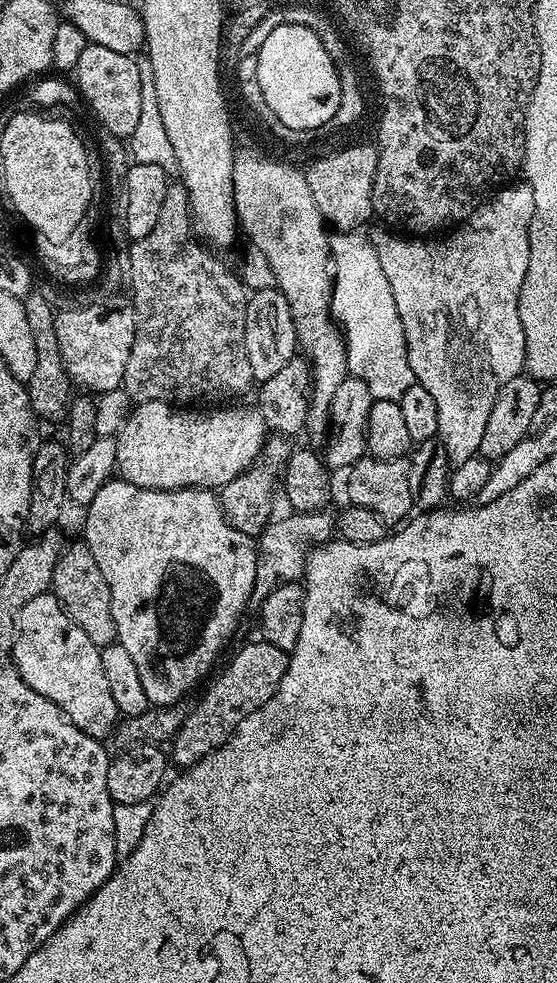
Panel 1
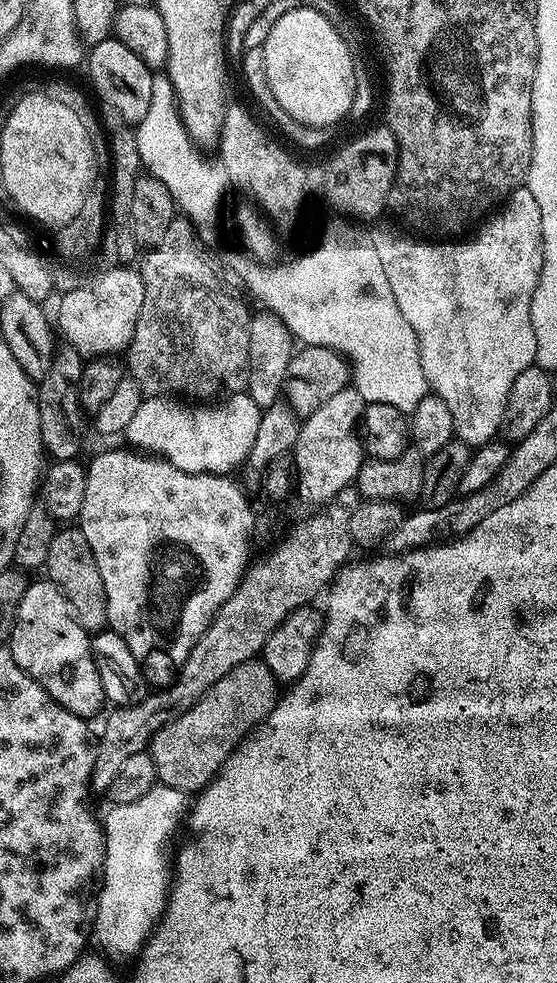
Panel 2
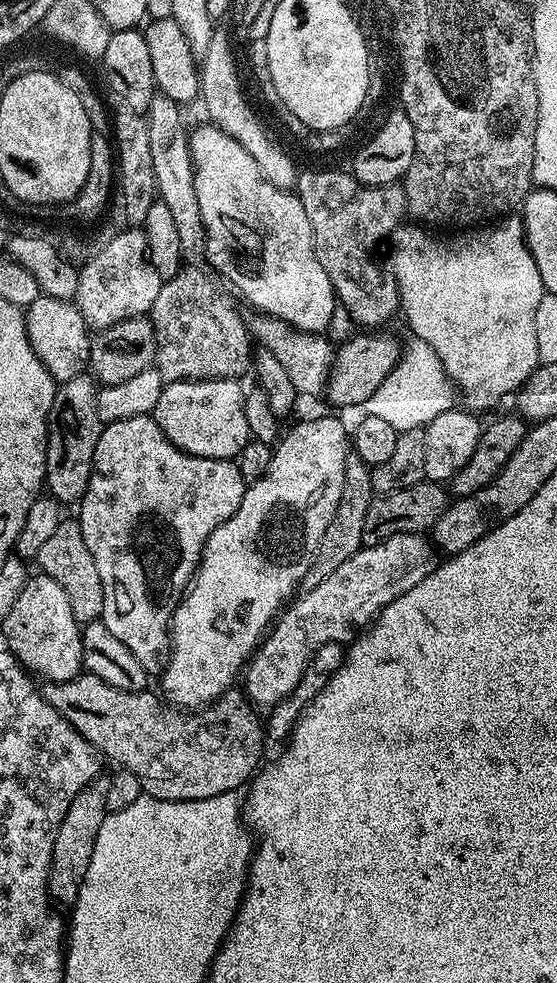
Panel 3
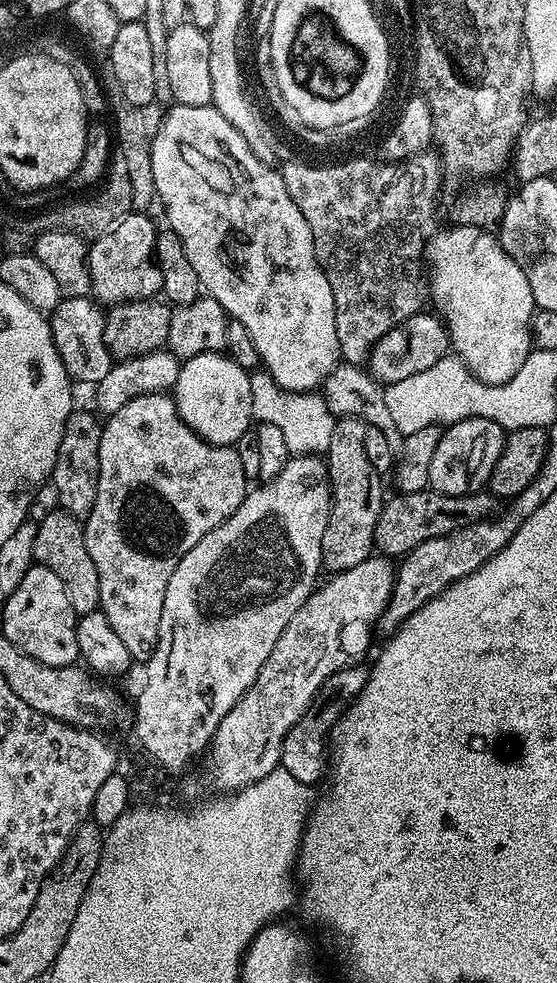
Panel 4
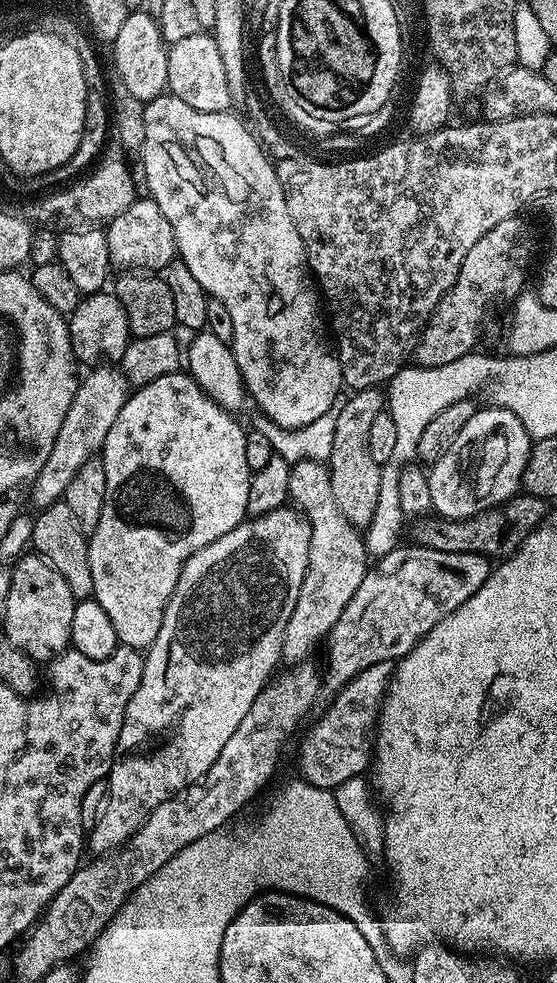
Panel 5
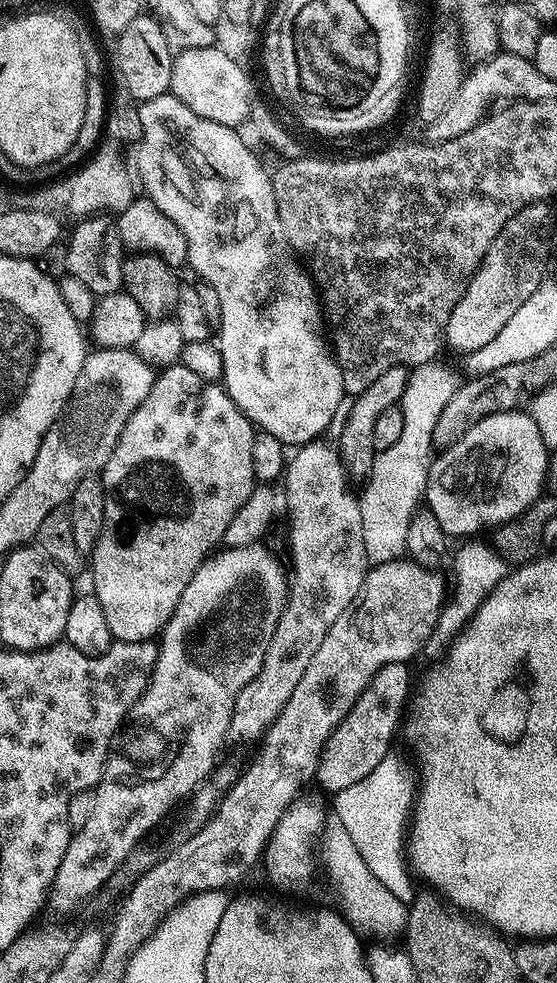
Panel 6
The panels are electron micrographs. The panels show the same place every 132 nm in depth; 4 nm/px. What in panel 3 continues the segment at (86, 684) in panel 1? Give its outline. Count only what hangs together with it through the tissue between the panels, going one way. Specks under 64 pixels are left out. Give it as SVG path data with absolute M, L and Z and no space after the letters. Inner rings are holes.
M43 574L33 575L26 582L22 594L18 594L18 602L14 602L2 626L2 632L8 639L7 651L29 673L37 677L45 676L43 679L48 682L73 680L75 676L81 675L84 668L81 631L81 625L74 618L74 610L70 610L66 590L62 590L54 578Z

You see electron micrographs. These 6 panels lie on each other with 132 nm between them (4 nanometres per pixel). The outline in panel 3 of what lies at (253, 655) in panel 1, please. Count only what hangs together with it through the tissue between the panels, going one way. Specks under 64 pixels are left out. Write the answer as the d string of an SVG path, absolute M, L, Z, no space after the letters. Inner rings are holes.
M81 674L73 680L45 683L42 691L46 702L61 712L72 723L74 730L78 730L82 738L98 749L101 757L108 759L109 756L113 765L123 766L138 774L144 792L159 800L205 800L223 792L236 792L240 787L243 789L261 767L260 755L266 745L266 728L261 717L260 720L256 717L257 709L243 691L229 690L207 708L191 714L162 702L161 697L157 693L156 697L152 690L118 690L118 686L110 686L102 682L102 678L91 674Z

